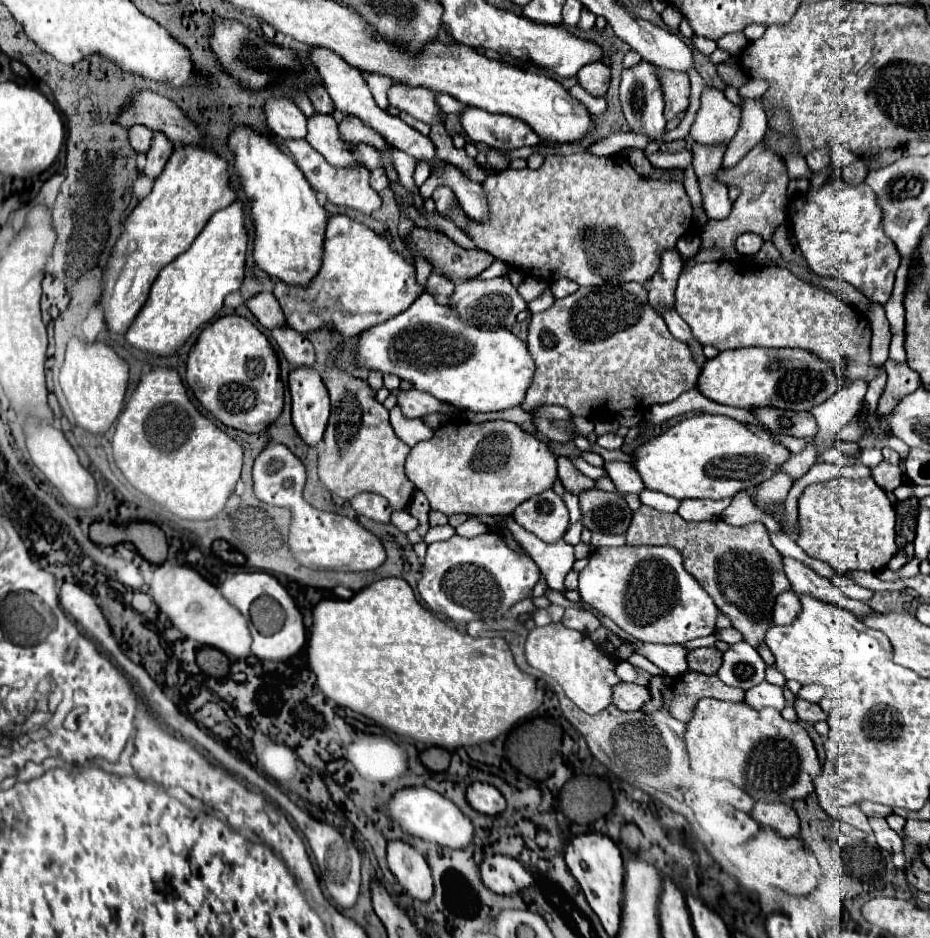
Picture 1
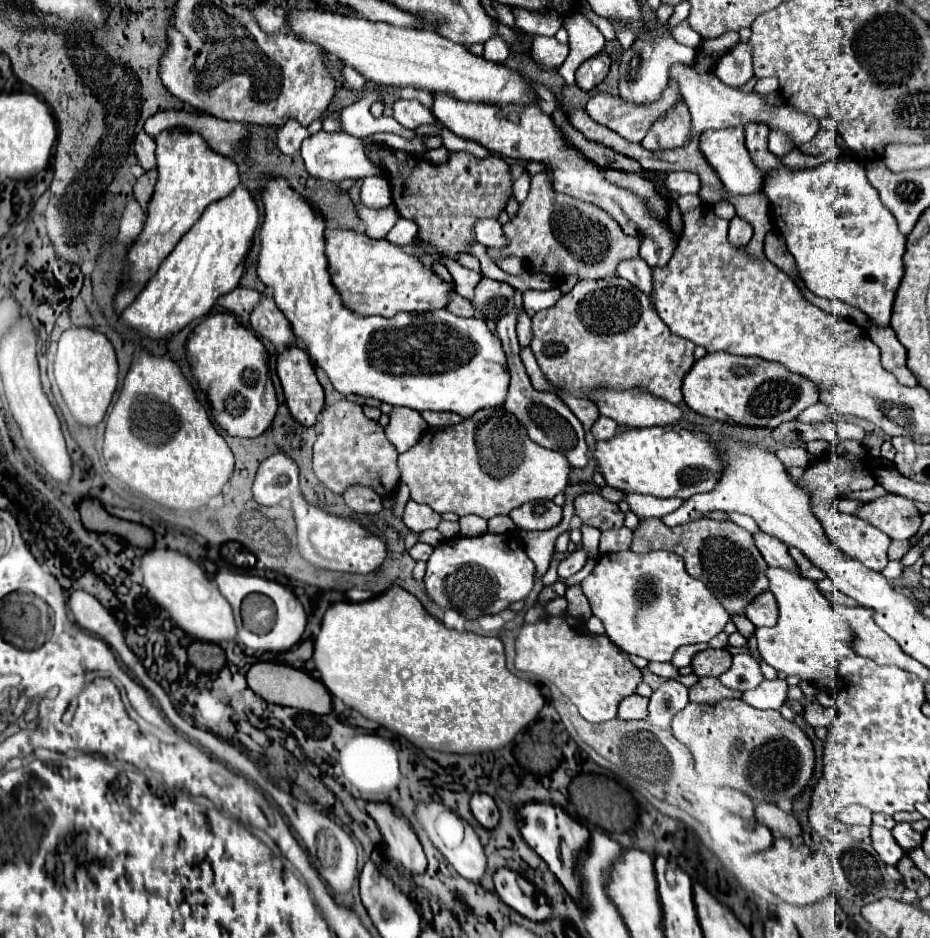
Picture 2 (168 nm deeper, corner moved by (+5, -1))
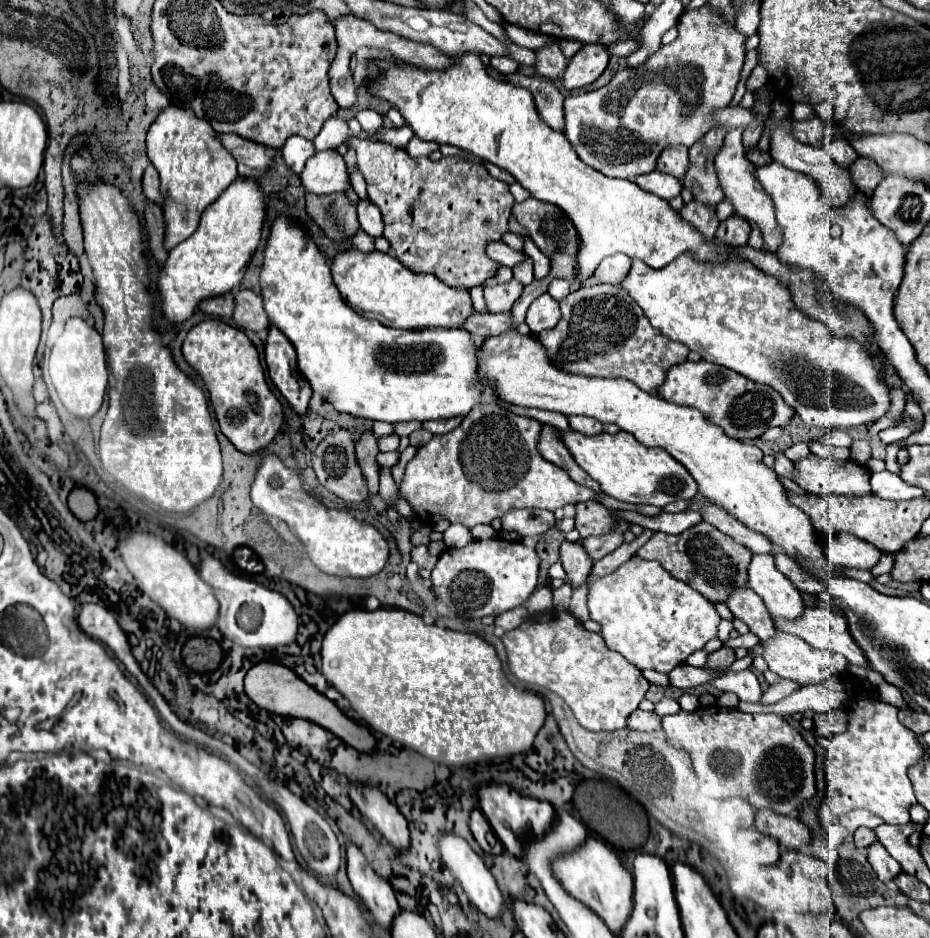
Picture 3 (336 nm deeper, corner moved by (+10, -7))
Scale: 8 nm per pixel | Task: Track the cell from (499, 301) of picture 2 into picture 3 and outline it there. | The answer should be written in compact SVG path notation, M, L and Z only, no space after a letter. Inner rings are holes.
M494 278L484 284L484 300L488 306L488 312L498 314L498 312L510 312L512 304L520 298L524 290L524 284L518 280L510 280L506 284L496 282Z

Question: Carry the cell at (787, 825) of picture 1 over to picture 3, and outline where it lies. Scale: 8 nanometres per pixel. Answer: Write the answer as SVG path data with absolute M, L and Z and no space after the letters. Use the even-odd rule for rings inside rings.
M770 810L756 812L756 828L766 836L776 838L786 850L798 850L798 846L812 842L812 832L804 822Z

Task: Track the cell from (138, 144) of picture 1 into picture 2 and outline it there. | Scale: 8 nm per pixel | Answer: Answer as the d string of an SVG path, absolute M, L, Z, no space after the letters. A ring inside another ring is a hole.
M141 132L135 140L135 152L137 152L137 160L145 170L155 168L155 140L149 138L149 134Z

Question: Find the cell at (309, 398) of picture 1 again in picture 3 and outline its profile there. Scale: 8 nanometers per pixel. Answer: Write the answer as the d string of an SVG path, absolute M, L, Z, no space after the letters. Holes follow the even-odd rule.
M272 324L268 328L268 338L264 344L264 358L268 364L268 374L274 386L282 392L282 396L290 402L290 406L304 414L312 396L310 384L304 382L296 368L296 352L290 340L276 330Z

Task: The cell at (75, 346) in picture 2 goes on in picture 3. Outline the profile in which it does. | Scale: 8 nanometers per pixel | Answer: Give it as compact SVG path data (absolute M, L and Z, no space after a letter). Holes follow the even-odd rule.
M70 318L66 322L64 334L52 346L50 378L52 384L56 386L62 404L72 414L80 418L88 418L98 412L108 384L108 370L106 370L106 354L104 354L102 338L94 326L86 324L82 318Z

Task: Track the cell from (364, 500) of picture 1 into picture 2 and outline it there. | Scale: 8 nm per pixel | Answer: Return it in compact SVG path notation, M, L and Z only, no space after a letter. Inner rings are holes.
M353 486L343 494L345 504L359 514L379 514L383 510L383 498L363 486Z

